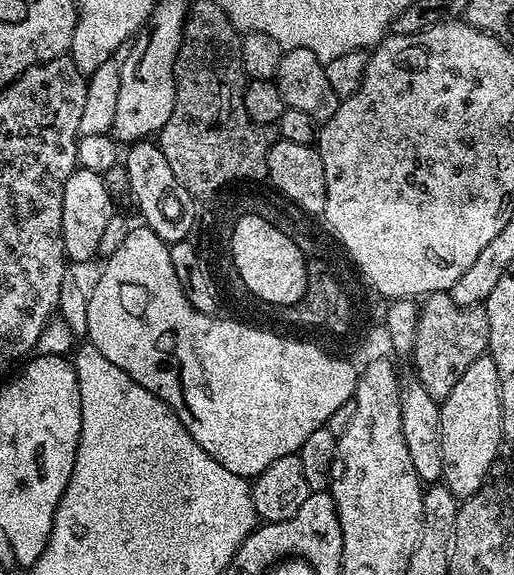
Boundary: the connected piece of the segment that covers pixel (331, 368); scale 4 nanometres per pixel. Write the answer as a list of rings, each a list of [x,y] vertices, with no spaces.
[[[143,226],[133,227],[126,234],[126,242],[114,250],[114,254],[103,261],[104,269],[99,270],[96,276],[97,286],[94,287],[94,294],[89,298],[89,308],[86,314],[88,330],[86,333],[87,343],[95,346],[109,362],[114,362],[118,370],[126,370],[138,386],[156,393],[158,398],[162,398],[178,414],[182,426],[210,454],[219,464],[226,466],[230,474],[238,474],[245,478],[255,478],[270,466],[270,462],[278,462],[278,458],[286,458],[299,453],[302,442],[314,434],[314,430],[325,427],[328,419],[343,403],[353,399],[356,395],[356,381],[358,370],[354,366],[336,366],[336,360],[324,360],[311,354],[305,344],[287,344],[287,342],[276,341],[276,336],[265,334],[252,334],[252,328],[240,328],[240,324],[220,324],[220,320],[206,318],[205,315],[196,312],[191,306],[191,302],[186,298],[182,286],[174,272],[164,272],[164,255],[167,254],[169,245],[165,244],[154,230]]]

